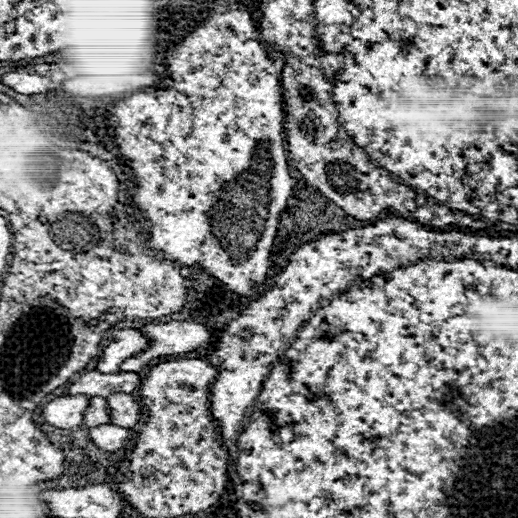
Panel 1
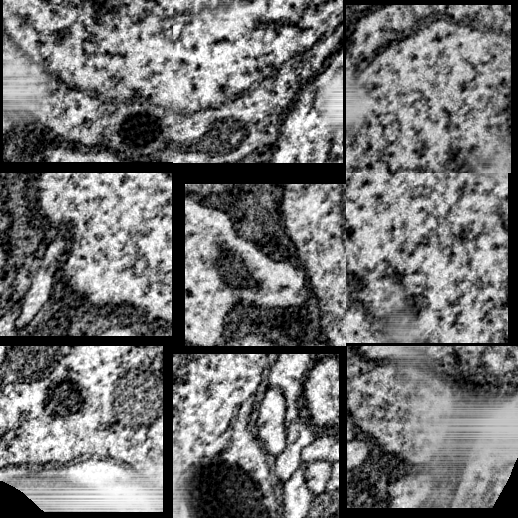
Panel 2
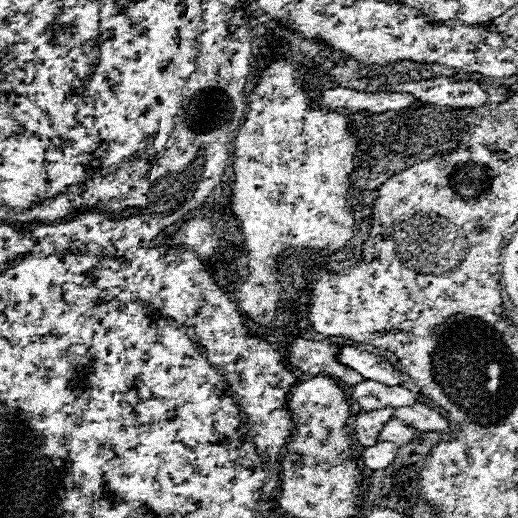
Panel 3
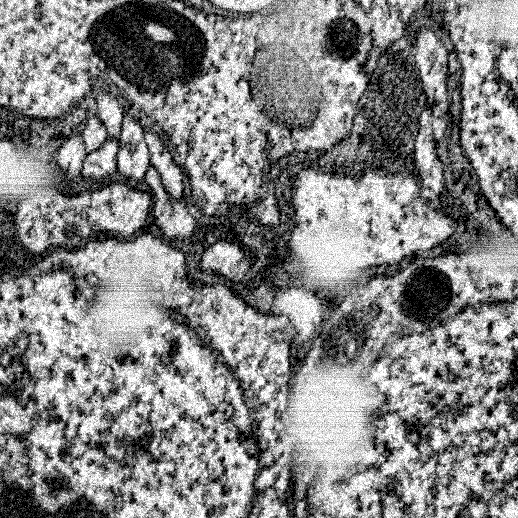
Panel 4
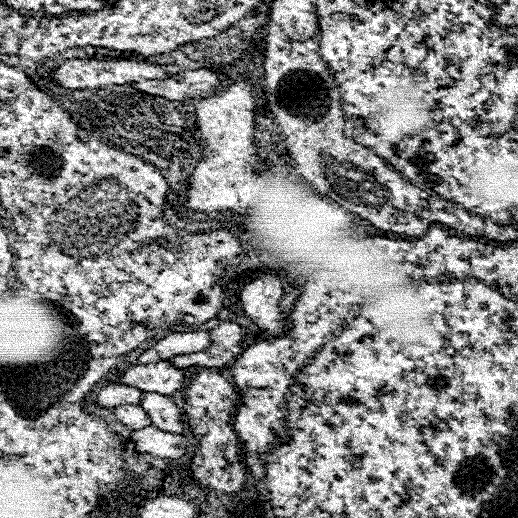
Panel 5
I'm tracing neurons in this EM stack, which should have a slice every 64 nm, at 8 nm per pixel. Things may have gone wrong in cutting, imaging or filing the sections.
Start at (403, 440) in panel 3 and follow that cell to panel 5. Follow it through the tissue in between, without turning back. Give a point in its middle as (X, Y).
(132, 416)

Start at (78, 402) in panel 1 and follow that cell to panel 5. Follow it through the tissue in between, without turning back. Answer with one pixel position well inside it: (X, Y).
(113, 396)

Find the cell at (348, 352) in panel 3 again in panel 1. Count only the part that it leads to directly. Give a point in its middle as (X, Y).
(124, 343)

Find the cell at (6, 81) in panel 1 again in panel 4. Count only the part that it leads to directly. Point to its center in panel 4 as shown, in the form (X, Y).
(430, 56)

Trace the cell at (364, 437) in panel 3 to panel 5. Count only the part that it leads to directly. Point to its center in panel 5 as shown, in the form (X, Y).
(165, 415)

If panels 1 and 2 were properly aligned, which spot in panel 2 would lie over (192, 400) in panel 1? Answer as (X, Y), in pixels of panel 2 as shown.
(353, 374)

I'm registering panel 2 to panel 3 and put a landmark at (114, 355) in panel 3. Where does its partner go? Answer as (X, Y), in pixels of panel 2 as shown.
(417, 179)

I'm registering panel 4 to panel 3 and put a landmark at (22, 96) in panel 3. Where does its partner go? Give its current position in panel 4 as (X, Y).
(420, 490)

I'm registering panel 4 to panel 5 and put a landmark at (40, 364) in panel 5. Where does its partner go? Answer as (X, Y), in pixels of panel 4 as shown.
(141, 47)

